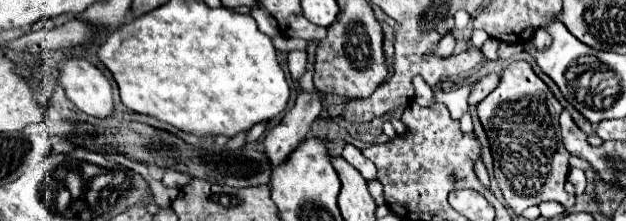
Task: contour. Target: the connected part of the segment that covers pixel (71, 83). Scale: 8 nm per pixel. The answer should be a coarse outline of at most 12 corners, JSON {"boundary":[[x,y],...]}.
{"boundary":[[66,59],[58,83],[80,111],[116,113],[110,81],[86,59]]}

